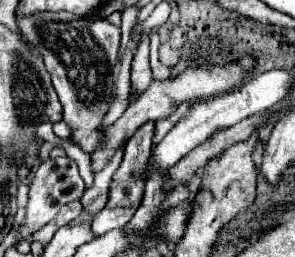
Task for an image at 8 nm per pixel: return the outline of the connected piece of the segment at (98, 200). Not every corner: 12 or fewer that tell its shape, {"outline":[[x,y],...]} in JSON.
{"outline":[[123,145],[95,173],[95,183],[83,197],[83,211],[97,213],[109,195],[109,183],[121,165]]}

